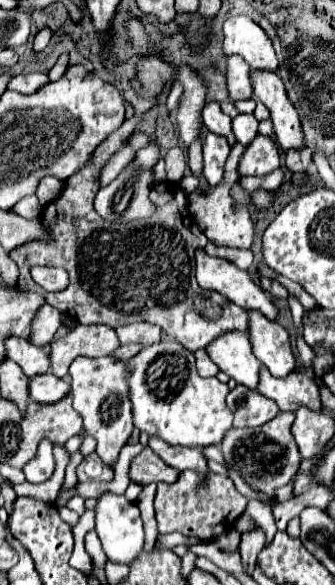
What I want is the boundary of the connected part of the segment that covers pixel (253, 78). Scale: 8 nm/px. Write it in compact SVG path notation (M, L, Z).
M250 71L250 83L256 99L262 101L272 113L270 119L274 123L274 137L280 149L300 149L304 145L304 133L298 113L284 91L282 79L274 71Z

